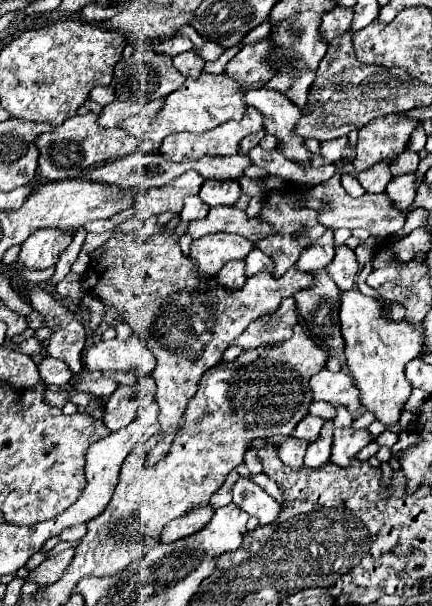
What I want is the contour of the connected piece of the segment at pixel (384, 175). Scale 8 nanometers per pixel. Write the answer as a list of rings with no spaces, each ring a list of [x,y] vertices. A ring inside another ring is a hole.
[[[384,160],[375,164],[363,172],[357,172],[352,163],[346,164],[341,169],[341,174],[349,173],[354,175],[367,193],[382,193],[393,178],[390,172],[390,162]]]

